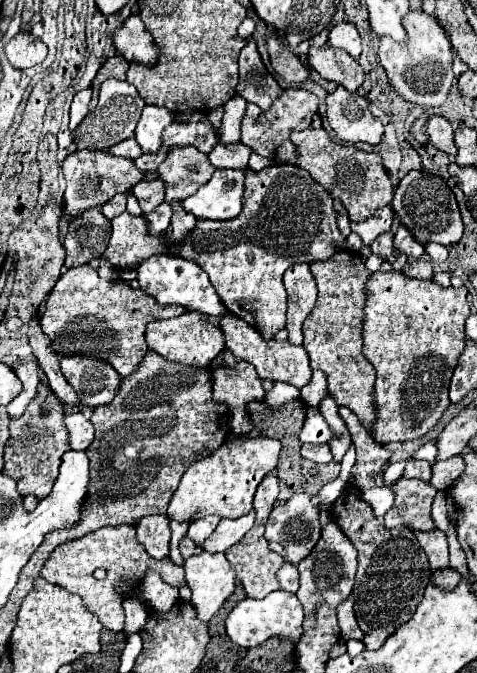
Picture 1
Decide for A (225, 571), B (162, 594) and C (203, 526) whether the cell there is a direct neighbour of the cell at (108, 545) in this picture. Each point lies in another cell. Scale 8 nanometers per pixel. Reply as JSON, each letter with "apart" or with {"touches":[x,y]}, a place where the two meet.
{"A":{"touches":[185,575]},"B":{"touches":[160,577]},"C":"apart"}

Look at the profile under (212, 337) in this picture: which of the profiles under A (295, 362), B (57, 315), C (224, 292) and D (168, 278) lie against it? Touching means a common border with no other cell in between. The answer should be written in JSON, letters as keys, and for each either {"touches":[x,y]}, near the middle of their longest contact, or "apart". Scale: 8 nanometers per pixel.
{"A":{"touches":[222,332]},"B":{"touches":[158,320]},"C":"apart","D":{"touches":[202,313]}}

